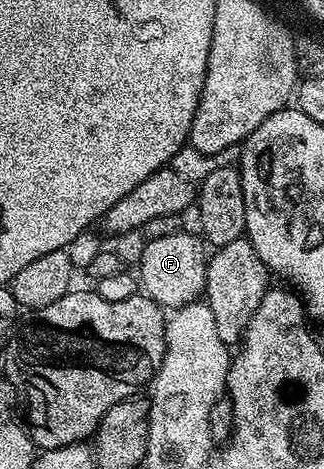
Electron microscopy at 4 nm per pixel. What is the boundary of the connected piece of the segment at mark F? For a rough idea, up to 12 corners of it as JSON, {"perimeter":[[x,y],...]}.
{"perimeter":[[186,231],[148,241],[137,276],[164,310],[204,296],[209,257]]}

